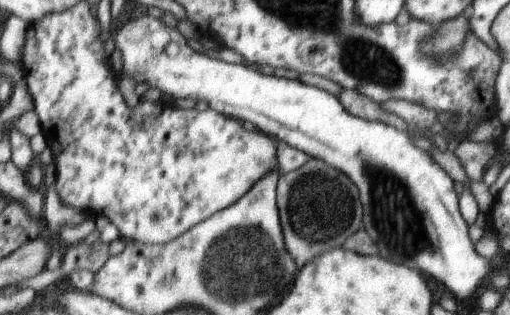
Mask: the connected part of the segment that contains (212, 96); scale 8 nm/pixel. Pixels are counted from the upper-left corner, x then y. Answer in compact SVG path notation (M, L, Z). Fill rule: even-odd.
M144 16L130 20L119 30L116 46L122 53L124 62L121 79L131 76L138 84L147 83L150 88L162 92L161 101L173 105L177 99L191 98L194 102L205 101L212 110L217 110L237 118L242 122L252 122L259 131L293 146L310 158L322 159L338 170L346 170L358 188L362 188L362 206L366 206L366 232L378 246L382 246L384 258L392 262L402 262L406 266L414 266L424 274L440 280L456 298L470 298L480 280L488 274L490 264L474 250L468 238L468 224L460 216L458 196L454 192L454 182L440 166L430 158L428 151L418 150L406 132L400 132L393 126L383 122L362 120L344 110L339 98L334 94L303 84L299 79L278 77L269 70L259 69L251 64L228 63L218 58L211 58L205 52L197 52L188 44L186 36L176 27L170 27L160 18Z

